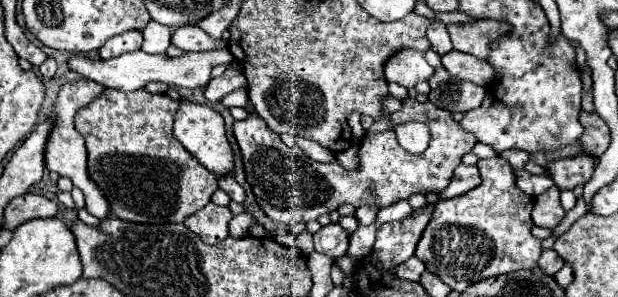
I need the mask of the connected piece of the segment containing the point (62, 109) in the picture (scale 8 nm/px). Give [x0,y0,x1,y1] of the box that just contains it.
[44,79,108,219]

